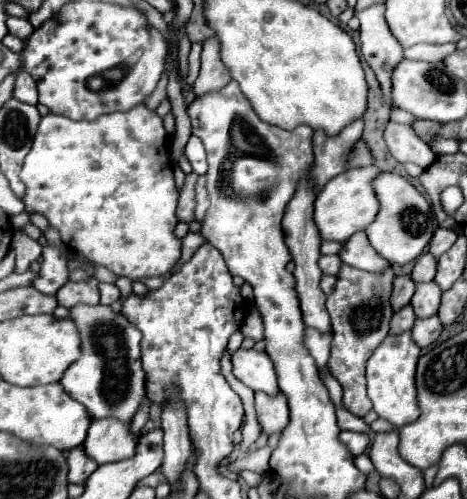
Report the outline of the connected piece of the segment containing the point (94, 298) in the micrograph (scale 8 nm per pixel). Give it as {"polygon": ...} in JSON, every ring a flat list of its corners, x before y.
{"polygon":[[90,278,90,280,86,280,86,282,66,282,60,290,58,290,58,294,56,294,56,298,58,298,58,304,60,306,66,306,66,308,70,308,70,306,74,306,74,304,78,304,78,302,82,302,82,304,98,304,100,302,100,292,98,292,98,280,96,278]]}

